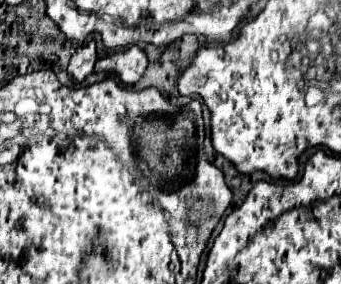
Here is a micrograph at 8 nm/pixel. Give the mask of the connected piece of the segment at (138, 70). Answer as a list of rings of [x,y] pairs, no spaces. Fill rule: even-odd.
[[[131,46],[127,50],[115,52],[113,58],[109,56],[107,60],[111,60],[109,70],[113,70],[123,84],[137,84],[149,66],[145,50],[139,46]]]

